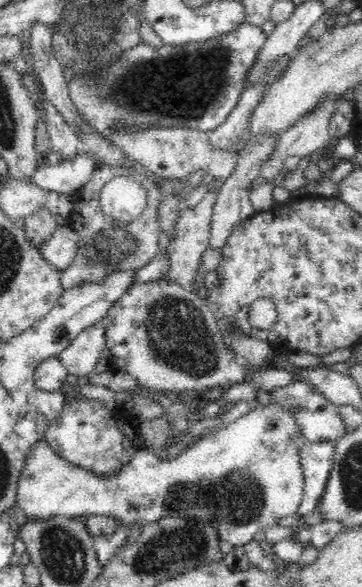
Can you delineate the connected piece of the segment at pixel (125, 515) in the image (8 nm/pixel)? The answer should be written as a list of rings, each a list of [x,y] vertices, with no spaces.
[[[272,397],[270,403],[266,407],[261,407],[257,404],[253,407],[253,410],[249,410],[245,416],[237,418],[235,422],[231,422],[229,426],[225,426],[223,430],[215,432],[205,438],[201,438],[199,442],[189,446],[186,451],[183,451],[176,458],[170,458],[161,460],[159,459],[149,448],[141,447],[135,451],[135,454],[131,457],[131,460],[121,469],[115,476],[98,476],[97,474],[77,466],[75,463],[63,460],[45,440],[39,440],[33,450],[29,452],[27,460],[25,460],[25,468],[21,472],[21,479],[19,480],[18,493],[16,496],[16,504],[18,508],[25,511],[25,516],[28,520],[49,520],[53,516],[67,516],[72,518],[82,519],[86,515],[101,515],[111,516],[119,519],[121,523],[127,527],[127,535],[130,531],[130,526],[135,523],[150,523],[159,520],[160,518],[177,516],[181,518],[189,519],[204,519],[209,520],[215,524],[215,529],[219,531],[220,540],[226,540],[234,547],[245,546],[248,542],[251,542],[255,538],[255,534],[259,530],[266,530],[275,524],[285,523],[292,521],[295,517],[297,510],[302,501],[302,494],[305,486],[305,477],[303,477],[303,469],[299,462],[300,448],[304,440],[300,439],[299,427],[296,425],[295,419],[292,417],[292,412],[288,408],[283,408],[280,404],[276,404]]]

